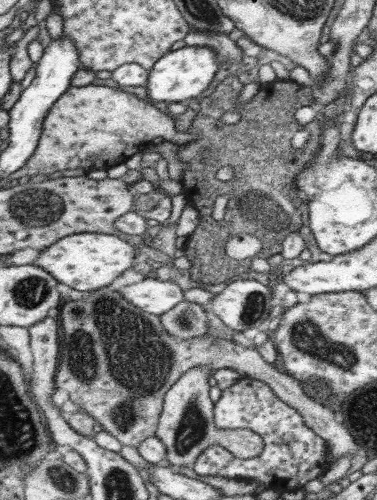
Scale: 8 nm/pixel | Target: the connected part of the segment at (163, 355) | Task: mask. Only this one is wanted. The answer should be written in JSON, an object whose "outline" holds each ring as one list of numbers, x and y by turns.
{"outline":[[110,286,100,287,92,292,93,294,87,298,83,296,79,300,68,300,56,314,59,328,63,329,63,340,59,344,61,358,54,373,54,387,67,391,68,399,76,403,80,410,86,411,94,422,98,423,106,433,115,437,119,444,137,448,141,441,154,436,164,393,188,369,207,366,213,372,227,367,236,371,240,377,245,375,266,383,281,401,300,413,305,426,325,442,326,448,335,458,345,456,351,459,355,455,358,445,354,443,345,426,335,421,333,411,308,397,291,376,279,372,265,362,256,349,245,348,235,344,231,339,218,339,211,331,186,340,176,339,165,333,159,315,141,311]]}

